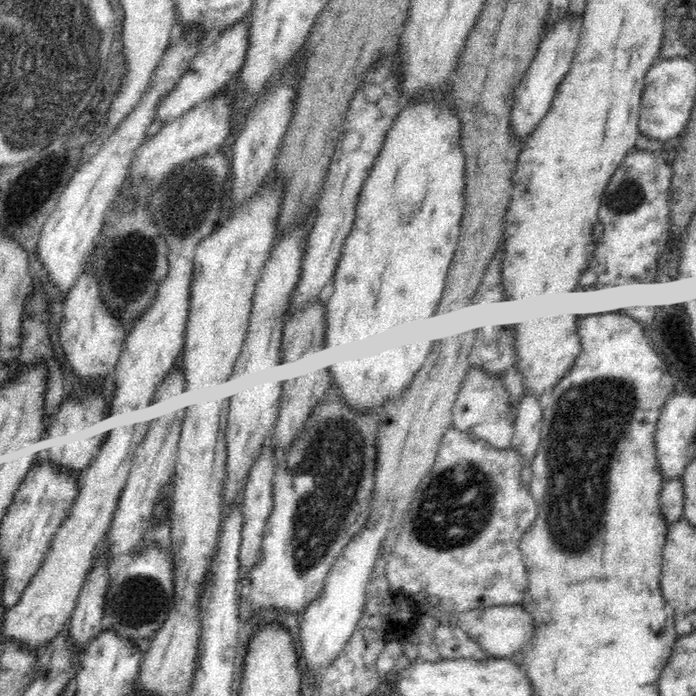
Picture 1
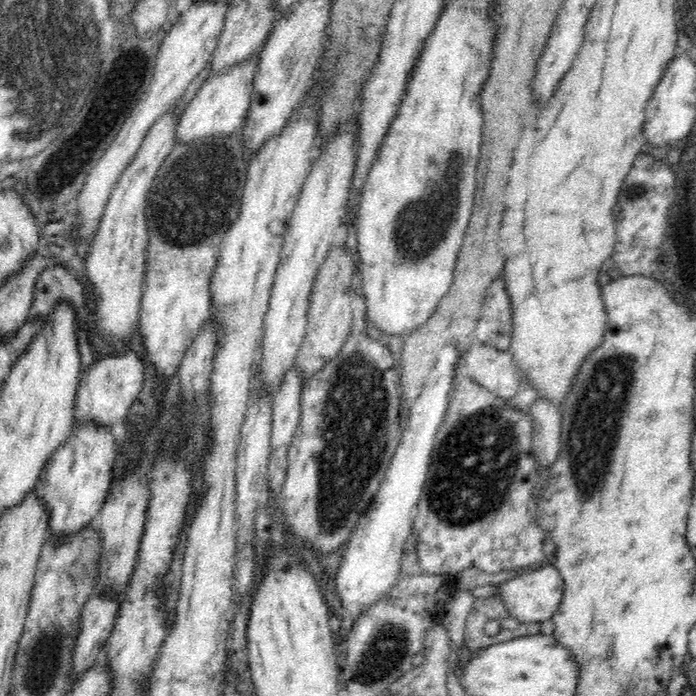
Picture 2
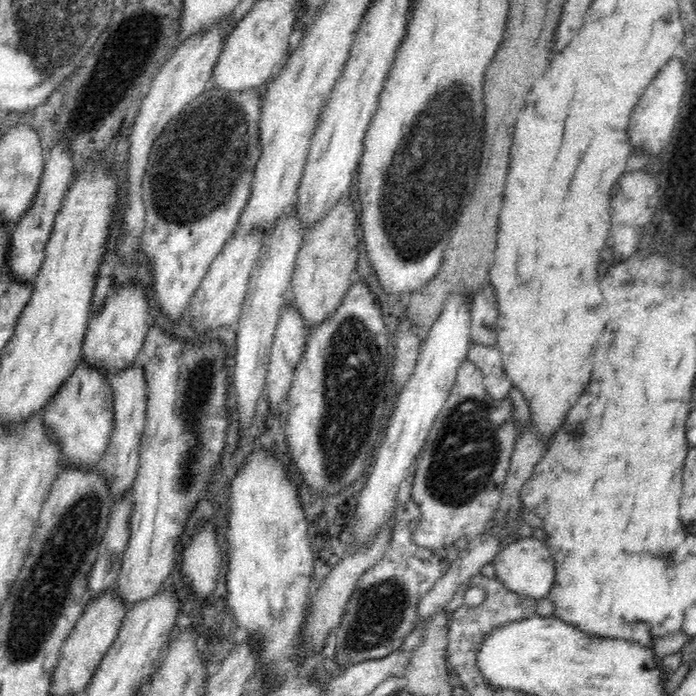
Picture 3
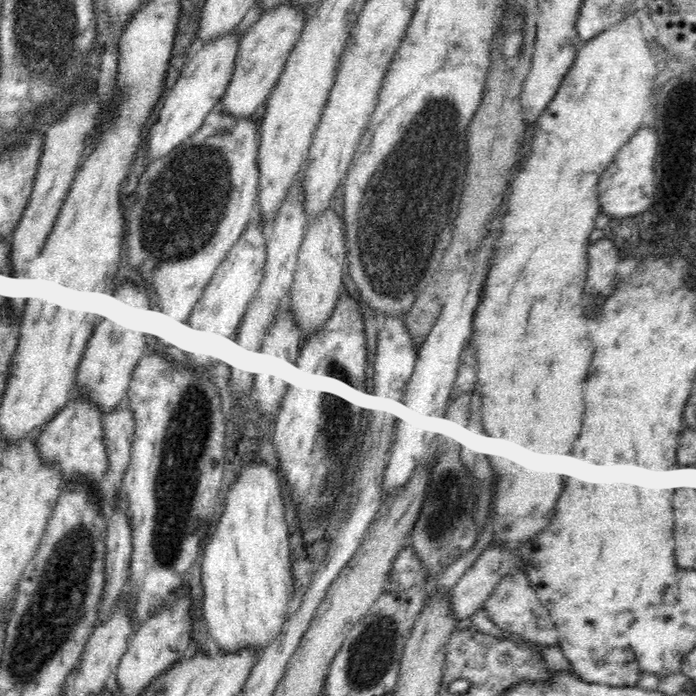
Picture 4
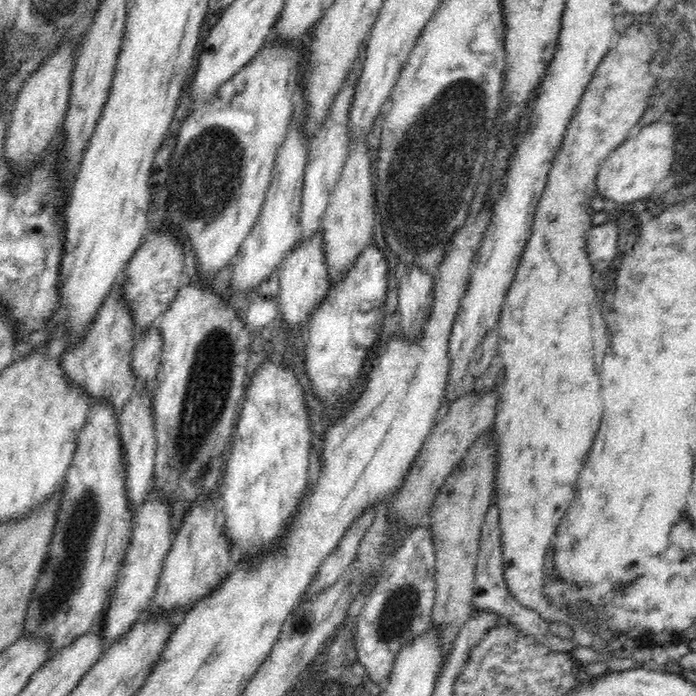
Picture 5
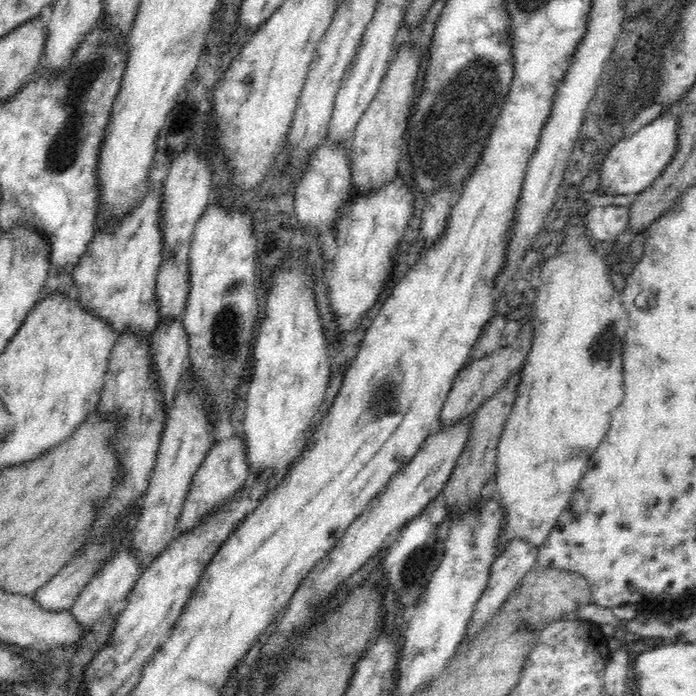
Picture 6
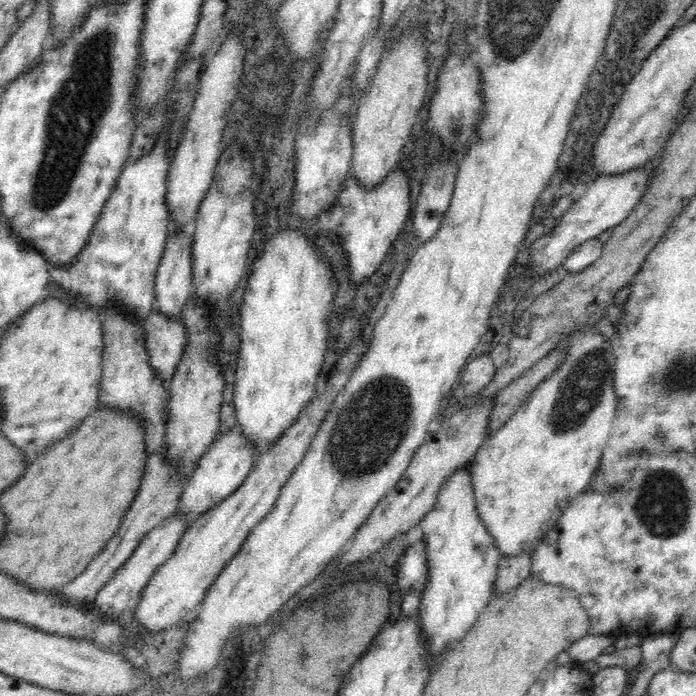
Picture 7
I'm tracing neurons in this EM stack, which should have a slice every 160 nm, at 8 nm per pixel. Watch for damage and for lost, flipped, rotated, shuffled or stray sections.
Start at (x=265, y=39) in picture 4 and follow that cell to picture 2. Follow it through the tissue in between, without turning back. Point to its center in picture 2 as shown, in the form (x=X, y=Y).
(x=220, y=107)

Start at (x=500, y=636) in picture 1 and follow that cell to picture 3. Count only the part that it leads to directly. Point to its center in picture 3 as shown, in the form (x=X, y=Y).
(x=526, y=568)

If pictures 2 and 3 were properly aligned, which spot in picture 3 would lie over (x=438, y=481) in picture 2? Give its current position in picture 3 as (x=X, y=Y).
(x=427, y=467)

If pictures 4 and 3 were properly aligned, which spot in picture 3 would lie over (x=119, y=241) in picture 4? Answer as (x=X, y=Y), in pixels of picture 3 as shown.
(x=137, y=189)

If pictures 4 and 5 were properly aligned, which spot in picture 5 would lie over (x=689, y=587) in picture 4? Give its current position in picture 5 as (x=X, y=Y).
(x=693, y=568)

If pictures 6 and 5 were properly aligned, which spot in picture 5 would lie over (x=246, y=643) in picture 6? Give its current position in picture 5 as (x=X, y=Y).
(x=244, y=671)

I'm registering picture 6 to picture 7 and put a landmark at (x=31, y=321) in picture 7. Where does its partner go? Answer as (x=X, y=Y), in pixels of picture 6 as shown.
(x=45, y=290)

